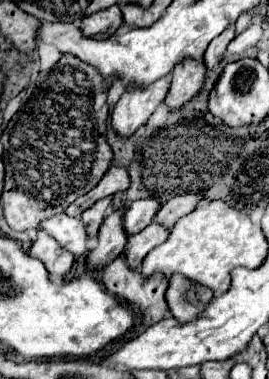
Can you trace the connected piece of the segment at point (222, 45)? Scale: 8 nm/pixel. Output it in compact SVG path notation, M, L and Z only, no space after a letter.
M230 24L230 28L226 28L226 32L222 32L222 36L216 36L216 38L210 42L210 48L208 48L206 54L204 54L204 64L206 64L206 68L218 66L218 62L222 60L222 56L224 56L224 52L226 52L226 46L232 42L234 36L236 36L234 24Z

